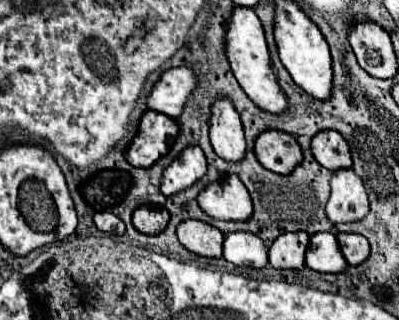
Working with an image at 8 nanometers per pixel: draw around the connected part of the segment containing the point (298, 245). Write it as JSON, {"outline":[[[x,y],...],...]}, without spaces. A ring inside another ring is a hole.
{"outline":[[[306,231],[282,233],[278,239],[272,241],[268,249],[270,265],[276,269],[302,269],[308,239],[310,235]]]}

